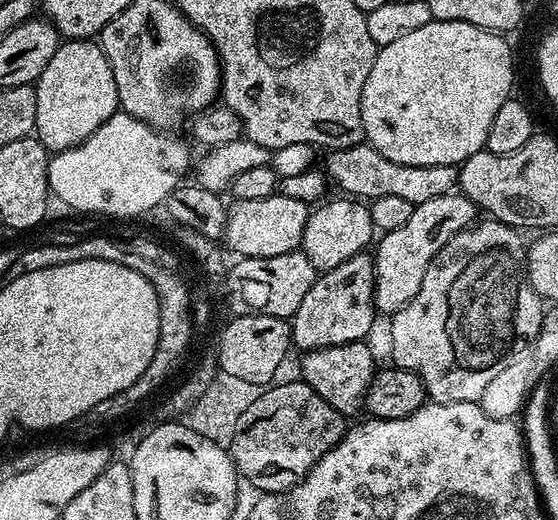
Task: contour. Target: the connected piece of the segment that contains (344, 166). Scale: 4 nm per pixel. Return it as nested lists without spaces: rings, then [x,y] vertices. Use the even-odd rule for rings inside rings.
[[[355,144],[349,148],[332,150],[327,153],[328,168],[326,175],[333,185],[341,188],[341,193],[347,194],[352,198],[359,198],[364,202],[373,202],[376,199],[391,197],[404,198],[406,202],[417,205],[422,202],[430,202],[430,198],[442,198],[449,195],[457,187],[458,172],[453,165],[443,164],[442,166],[402,166],[398,162],[390,162],[390,158],[382,158],[378,150],[374,150],[371,144]]]

